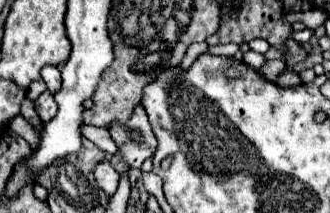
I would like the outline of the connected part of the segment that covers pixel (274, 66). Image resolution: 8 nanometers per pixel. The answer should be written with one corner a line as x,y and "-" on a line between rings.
282,57
282,59
268,60
266,65
260,69
260,73
262,73
264,77
272,77
270,81
272,81
272,83
276,83
279,74
284,71
284,67
286,67
284,57

